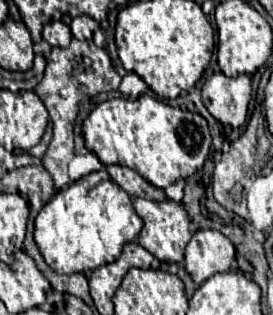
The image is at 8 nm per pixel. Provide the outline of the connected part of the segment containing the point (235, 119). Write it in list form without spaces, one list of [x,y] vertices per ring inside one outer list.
[[[222,72],[212,74],[202,88],[202,98],[210,114],[222,124],[240,128],[248,114],[248,104],[252,98],[252,86],[248,74],[238,74],[234,78]]]

